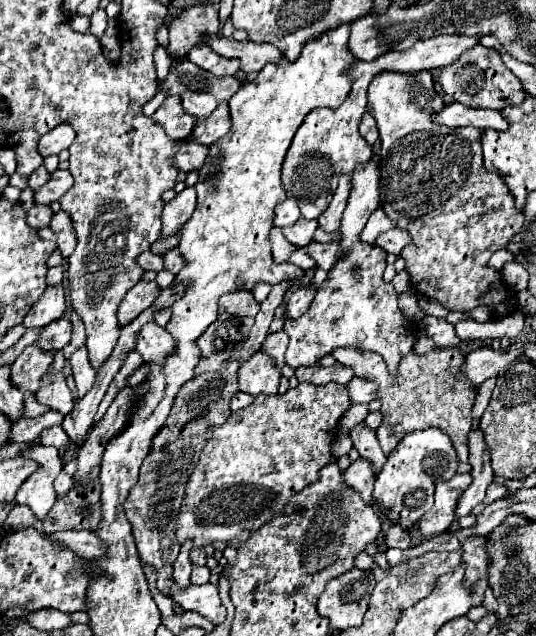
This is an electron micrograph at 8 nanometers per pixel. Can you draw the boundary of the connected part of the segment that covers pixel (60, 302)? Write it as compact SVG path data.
M49 286L43 296L27 312L25 328L43 328L53 320L59 320L65 312L65 292L63 286Z

